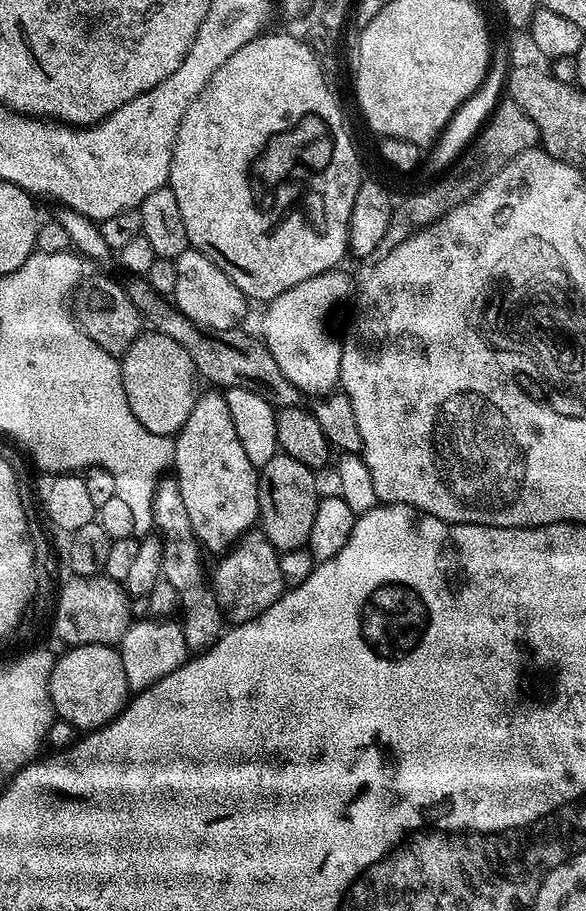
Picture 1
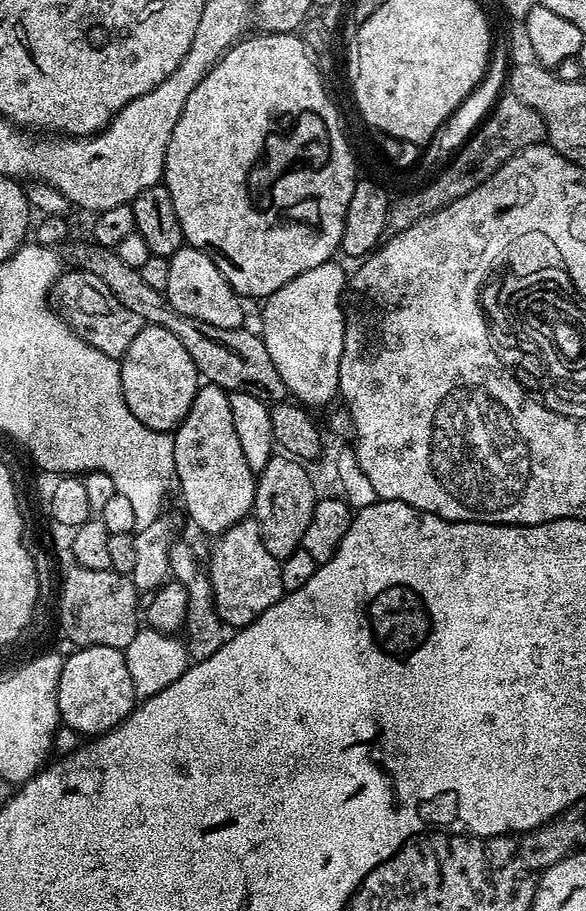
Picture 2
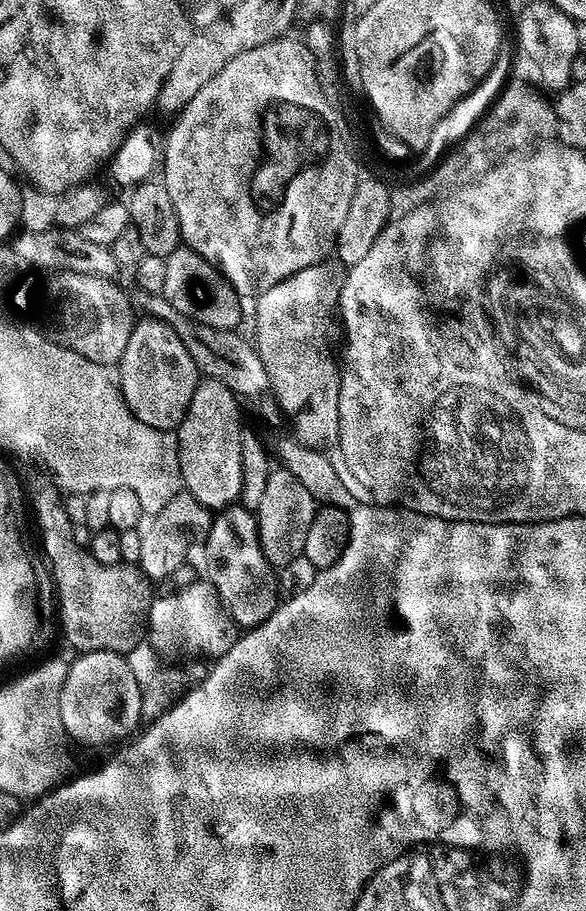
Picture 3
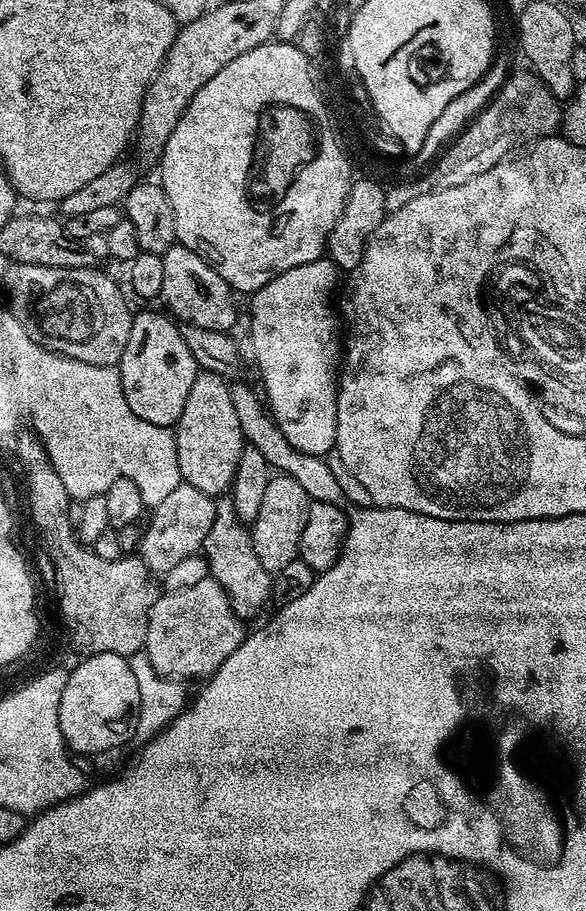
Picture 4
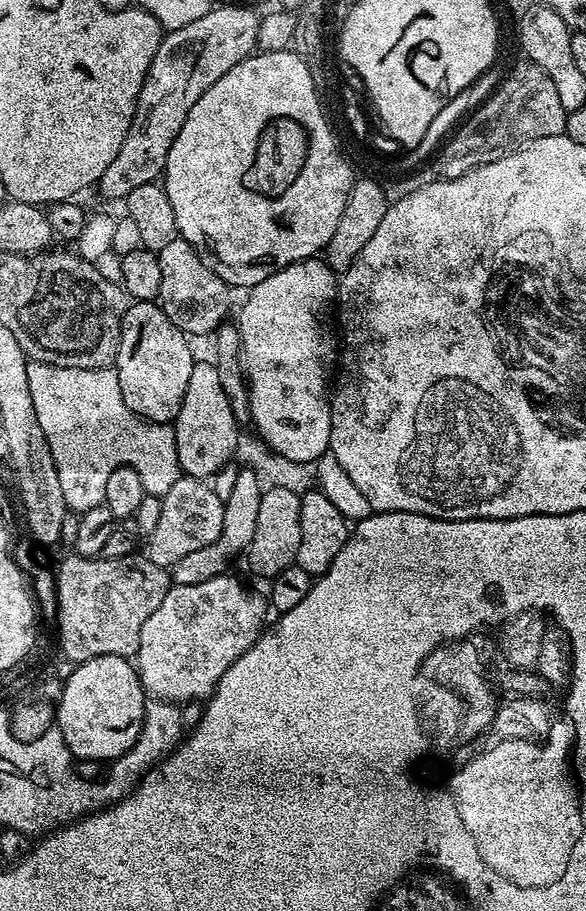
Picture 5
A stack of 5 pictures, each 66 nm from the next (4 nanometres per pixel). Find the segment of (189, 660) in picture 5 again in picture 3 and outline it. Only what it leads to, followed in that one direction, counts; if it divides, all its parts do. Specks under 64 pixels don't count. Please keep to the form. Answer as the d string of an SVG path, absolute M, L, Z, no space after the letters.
M197 582L185 588L171 590L165 596L157 595L148 611L146 640L157 652L201 652L215 658L226 654L234 646L238 635L235 621L219 602L219 596L207 582Z

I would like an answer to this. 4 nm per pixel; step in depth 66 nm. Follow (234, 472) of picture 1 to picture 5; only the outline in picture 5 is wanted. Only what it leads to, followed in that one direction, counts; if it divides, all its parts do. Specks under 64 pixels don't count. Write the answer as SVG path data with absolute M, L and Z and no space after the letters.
M197 359L193 363L190 383L186 386L186 398L182 398L182 410L178 410L174 427L180 471L185 476L207 481L235 457L232 455L240 444L242 428L234 418L234 410L230 410L226 390L222 390L218 370L211 359Z

